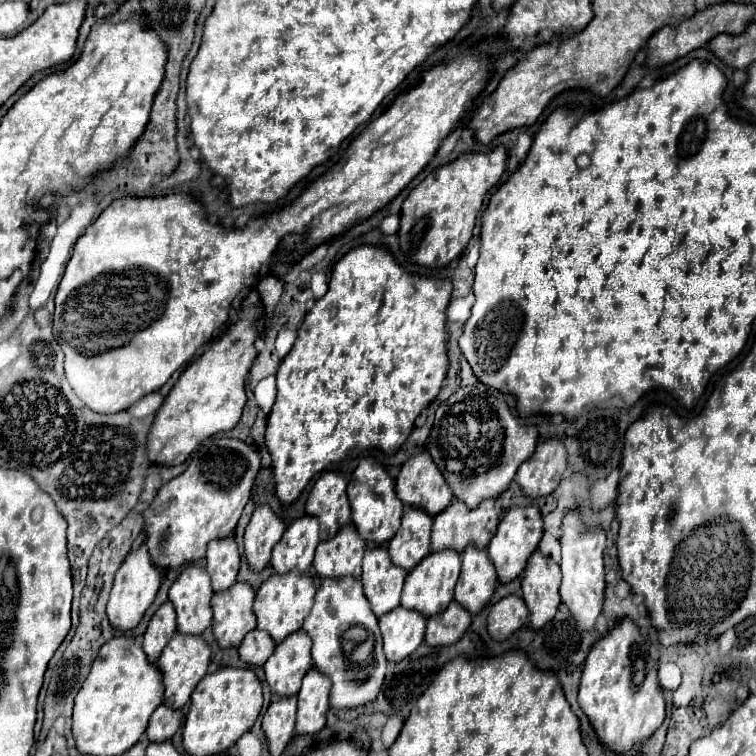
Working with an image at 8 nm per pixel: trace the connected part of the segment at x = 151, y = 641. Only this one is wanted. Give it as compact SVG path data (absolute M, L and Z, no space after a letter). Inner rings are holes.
M170 601L162 603L160 609L152 615L148 629L144 633L144 651L152 663L158 661L162 649L170 641L170 637L176 633L176 613Z

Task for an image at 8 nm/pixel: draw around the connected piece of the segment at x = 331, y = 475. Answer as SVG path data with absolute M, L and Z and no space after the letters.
M328 471L324 473L320 479L316 479L308 499L306 499L306 513L308 515L316 515L320 521L320 541L330 539L332 535L336 535L336 531L344 525L350 523L350 503L346 497L346 479L342 473L336 471Z

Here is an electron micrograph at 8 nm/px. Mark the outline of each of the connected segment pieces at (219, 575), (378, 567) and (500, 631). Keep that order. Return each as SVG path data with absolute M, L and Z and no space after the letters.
M234 533L224 539L216 539L208 543L206 571L212 577L214 591L224 591L232 583L236 583L238 569L240 569L240 553L238 553Z
M372 545L364 555L364 593L374 615L384 615L400 605L400 591L406 571L396 567L384 545Z
M506 595L490 607L488 633L492 635L492 639L498 639L498 641L506 639L526 623L528 623L528 609L522 597L518 595Z

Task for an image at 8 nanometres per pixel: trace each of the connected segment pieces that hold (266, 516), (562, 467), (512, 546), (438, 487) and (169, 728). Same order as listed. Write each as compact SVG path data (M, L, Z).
M258 505L254 509L244 533L244 553L254 571L262 571L270 563L270 551L280 541L284 529L284 519L268 505Z
M548 437L536 445L536 451L528 463L520 465L516 483L530 497L550 495L566 471L566 447L562 439Z
M530 505L526 509L520 509L520 507L510 507L506 509L504 517L500 519L498 523L498 529L496 529L496 535L492 537L490 545L486 547L494 567L496 567L496 573L498 573L498 579L502 583L506 581L512 581L514 577L518 577L522 571L524 571L524 565L528 561L528 557L532 555L532 551L538 547L538 541L542 537L542 515L540 515L540 509Z
M426 451L412 455L400 467L396 477L396 493L402 503L422 507L430 515L440 513L452 503L452 491L448 491L444 477Z
M162 703L150 717L150 725L148 725L148 739L154 743L160 741L170 741L172 735L180 729L184 721L184 711L182 709L172 709L166 707L166 703Z

